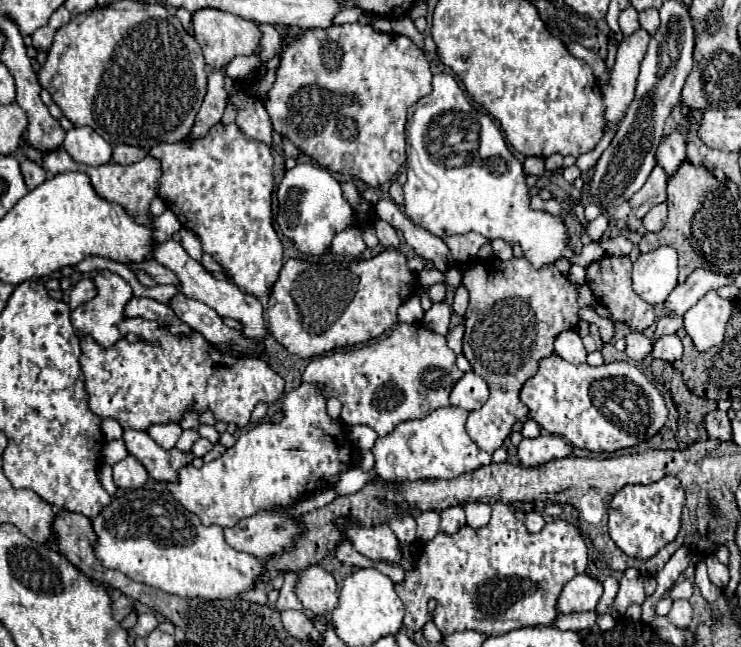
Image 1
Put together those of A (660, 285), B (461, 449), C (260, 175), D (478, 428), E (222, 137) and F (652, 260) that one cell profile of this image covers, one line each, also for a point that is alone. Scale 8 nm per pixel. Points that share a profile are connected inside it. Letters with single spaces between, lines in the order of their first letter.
A F
B
C E
D

